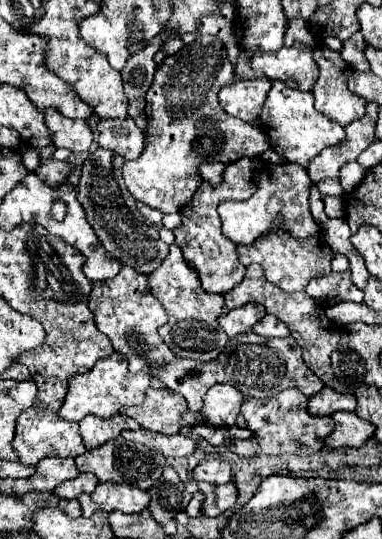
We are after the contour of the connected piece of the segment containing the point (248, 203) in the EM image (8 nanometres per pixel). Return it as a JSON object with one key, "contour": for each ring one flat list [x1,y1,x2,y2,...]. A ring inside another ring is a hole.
{"contour":[[293,163,283,165,267,165,259,189,245,201,223,201,219,205,219,215,223,221,223,233,237,245,249,245,253,243,261,233,265,233,275,219,277,213,283,213,287,221,287,229,291,235,299,239,307,239,311,235,319,233,319,225,313,221,311,209,309,209,309,191,313,187,313,181,309,179,305,167,297,167]]}

